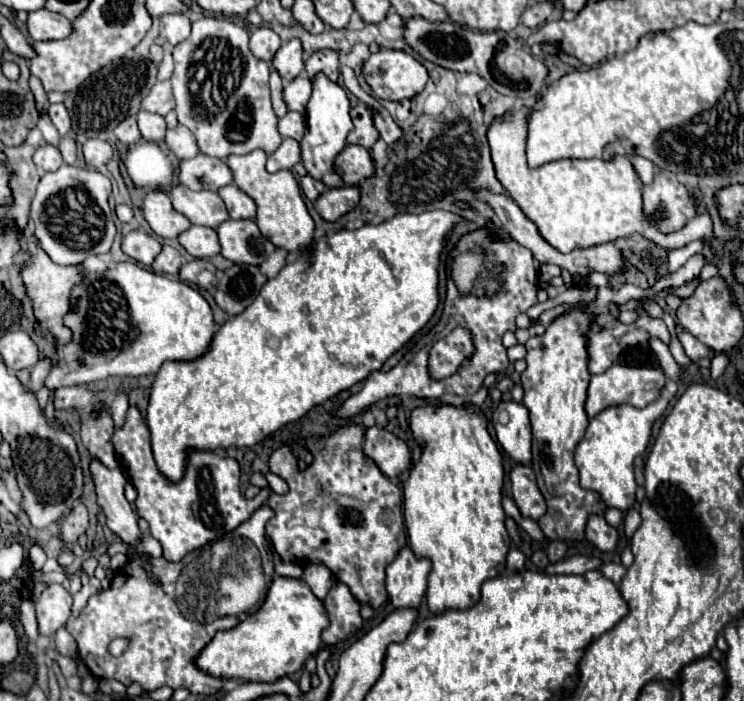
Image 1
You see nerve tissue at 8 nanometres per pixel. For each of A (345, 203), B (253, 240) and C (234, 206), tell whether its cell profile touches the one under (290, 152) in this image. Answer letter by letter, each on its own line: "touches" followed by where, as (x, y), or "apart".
A: apart
B: apart
C: apart

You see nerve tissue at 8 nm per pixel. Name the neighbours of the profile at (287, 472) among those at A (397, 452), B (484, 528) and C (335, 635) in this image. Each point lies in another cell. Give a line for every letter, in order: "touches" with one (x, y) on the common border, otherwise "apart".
A: touches (374, 460)
B: touches (403, 515)
C: touches (350, 590)

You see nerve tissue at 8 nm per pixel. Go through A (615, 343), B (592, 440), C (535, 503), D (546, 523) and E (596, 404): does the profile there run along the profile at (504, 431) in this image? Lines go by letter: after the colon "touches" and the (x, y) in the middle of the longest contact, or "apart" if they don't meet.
A: apart
B: apart
C: touches (522, 463)
D: touches (531, 430)
E: apart

